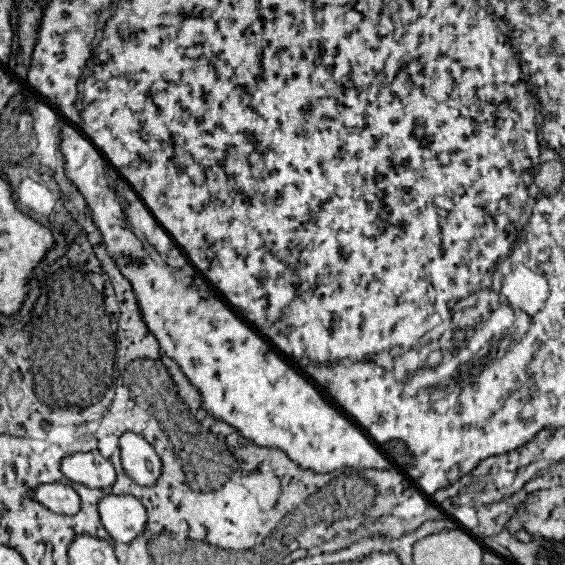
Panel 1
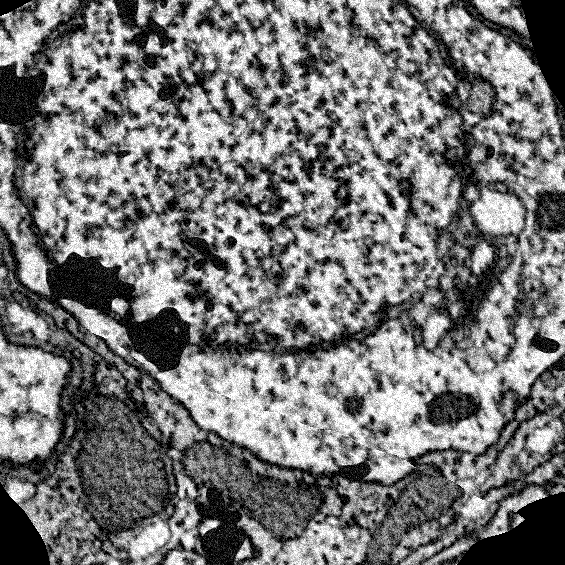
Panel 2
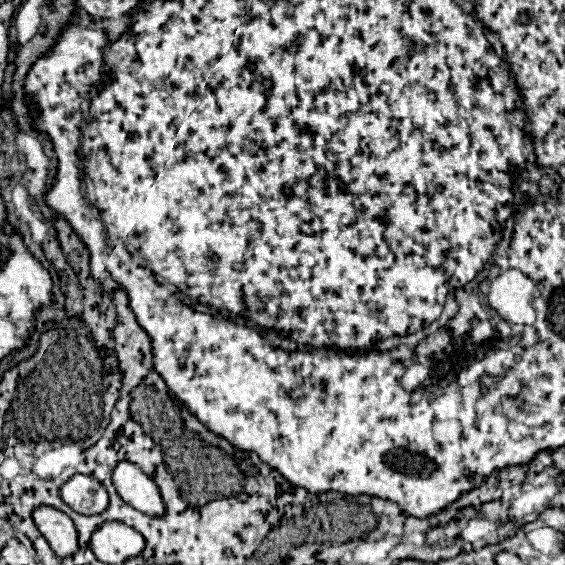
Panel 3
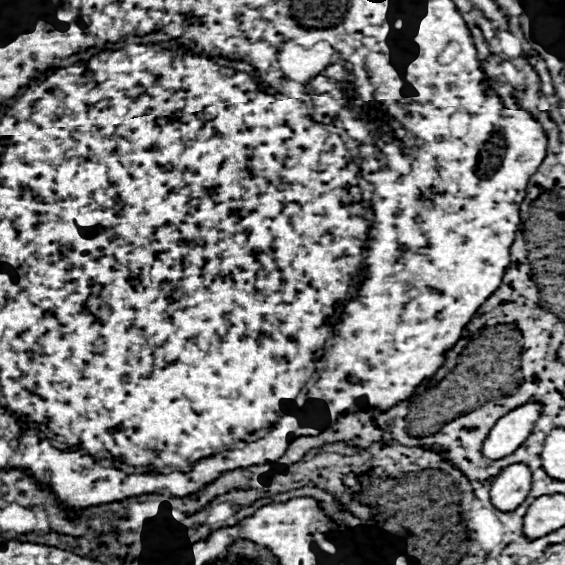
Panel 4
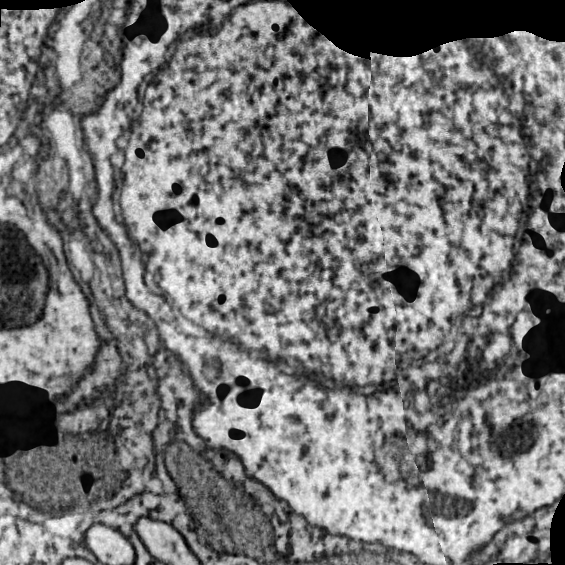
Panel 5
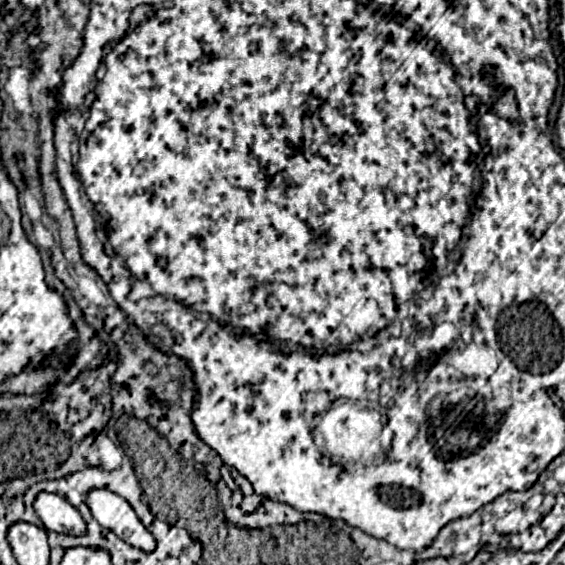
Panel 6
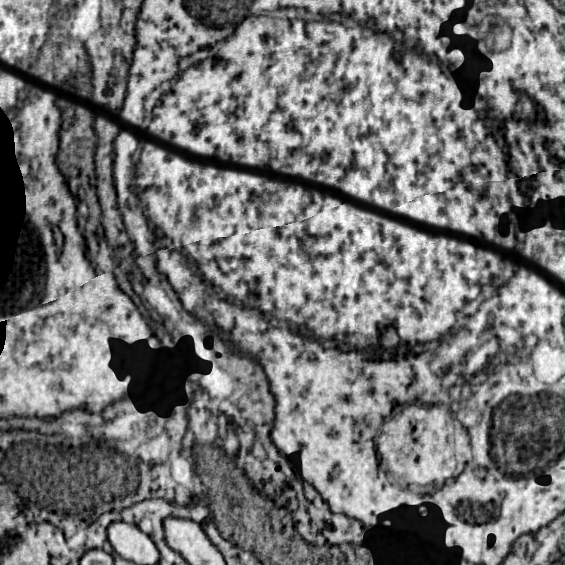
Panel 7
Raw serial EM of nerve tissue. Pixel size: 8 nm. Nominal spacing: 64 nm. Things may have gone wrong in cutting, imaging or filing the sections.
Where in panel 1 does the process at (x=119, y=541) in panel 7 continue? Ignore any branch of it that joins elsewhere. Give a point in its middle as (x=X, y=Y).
(x=93, y=470)

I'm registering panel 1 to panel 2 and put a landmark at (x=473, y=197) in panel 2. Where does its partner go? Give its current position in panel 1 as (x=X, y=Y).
(x=507, y=265)

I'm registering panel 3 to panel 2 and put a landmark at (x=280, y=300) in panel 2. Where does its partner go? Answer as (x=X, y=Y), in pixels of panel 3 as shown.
(x=284, y=296)

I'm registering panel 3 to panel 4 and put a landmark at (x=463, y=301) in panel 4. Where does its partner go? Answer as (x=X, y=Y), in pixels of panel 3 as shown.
(x=274, y=444)

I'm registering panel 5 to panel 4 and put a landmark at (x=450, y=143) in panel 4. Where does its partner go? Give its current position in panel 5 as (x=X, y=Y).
(x=442, y=458)

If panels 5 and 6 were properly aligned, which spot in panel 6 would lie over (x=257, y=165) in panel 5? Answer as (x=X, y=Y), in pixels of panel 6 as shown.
(x=209, y=132)

